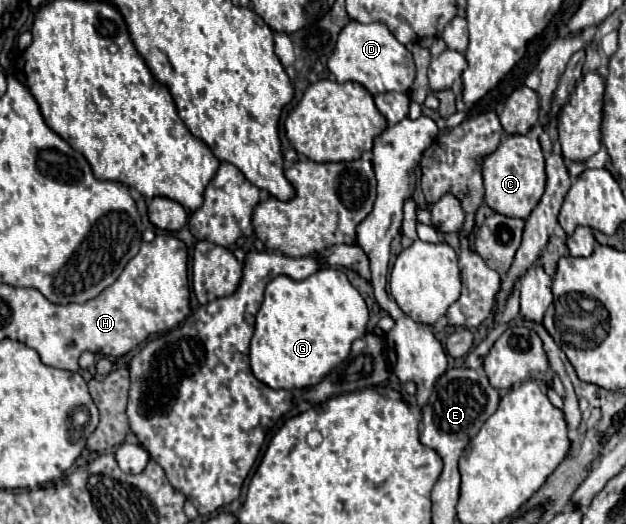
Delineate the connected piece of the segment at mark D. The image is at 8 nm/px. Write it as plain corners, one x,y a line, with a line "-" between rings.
351,21
343,27
339,33
335,51
327,63
329,71
335,75
339,83
355,81
361,83
371,95
387,93
387,91
399,91
409,93
413,81
415,81
415,63
411,53
405,45
401,45
385,23
375,21
369,25
363,25
359,21

